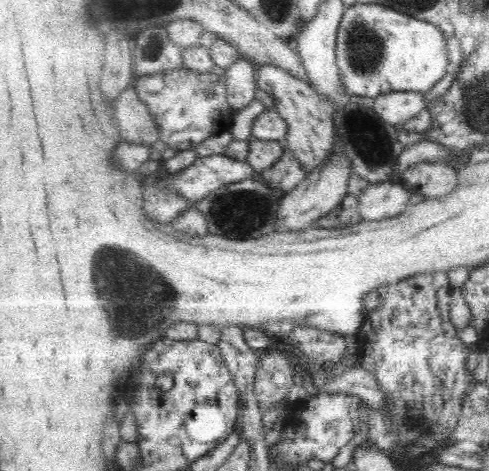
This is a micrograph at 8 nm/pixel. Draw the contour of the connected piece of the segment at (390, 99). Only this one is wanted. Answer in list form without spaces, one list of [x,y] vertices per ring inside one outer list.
[[[395,91],[382,94],[370,101],[382,121],[395,126],[418,117],[429,107],[425,94],[416,91]]]

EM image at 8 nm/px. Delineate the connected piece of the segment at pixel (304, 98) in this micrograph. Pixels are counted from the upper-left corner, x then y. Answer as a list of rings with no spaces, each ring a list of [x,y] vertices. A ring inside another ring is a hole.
[[[256,65],[257,88],[274,99],[274,110],[288,125],[287,148],[310,172],[318,168],[336,148],[333,115],[336,113],[332,101],[324,99],[310,87],[306,81],[290,75],[286,70],[276,66]]]

